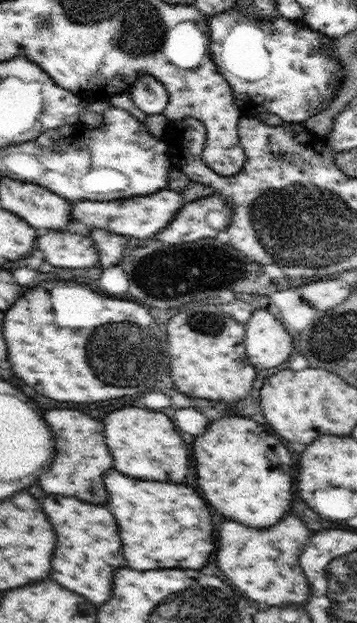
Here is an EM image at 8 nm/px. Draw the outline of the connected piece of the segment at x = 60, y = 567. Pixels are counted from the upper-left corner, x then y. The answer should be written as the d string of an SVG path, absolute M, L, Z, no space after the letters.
M46 495L42 507L50 517L56 533L56 549L52 557L50 577L66 589L84 595L96 605L106 603L112 595L112 575L124 565L122 543L118 537L114 515L104 505L92 505L66 495Z

